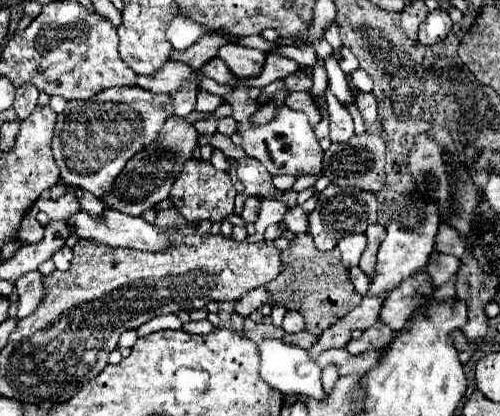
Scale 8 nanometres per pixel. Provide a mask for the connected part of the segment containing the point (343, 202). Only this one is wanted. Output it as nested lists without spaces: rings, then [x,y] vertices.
[[[329,184],[323,192],[317,194],[319,202],[309,216],[311,236],[315,246],[321,252],[329,252],[337,246],[337,242],[347,234],[361,234],[367,230],[369,224],[377,220],[377,196],[373,192],[361,188],[341,188],[337,184]]]

